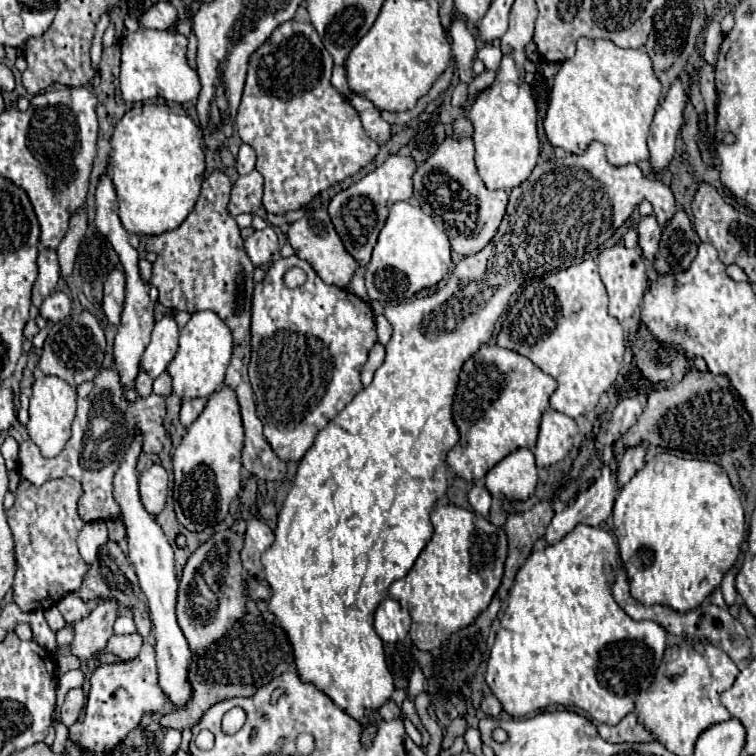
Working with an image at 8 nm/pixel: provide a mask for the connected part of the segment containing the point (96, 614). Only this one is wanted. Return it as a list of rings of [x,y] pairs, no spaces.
[[[101,599],[97,607],[81,621],[69,623],[75,631],[71,643],[71,653],[81,661],[87,661],[91,655],[105,649],[109,637],[113,635],[113,623],[119,613],[119,603],[115,599]]]

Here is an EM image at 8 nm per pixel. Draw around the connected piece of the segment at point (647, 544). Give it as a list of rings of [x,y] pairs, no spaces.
[[[671,453],[655,455],[617,493],[613,523],[631,595],[645,605],[669,605],[677,611],[691,611],[721,585],[723,575],[741,553],[745,535],[743,505],[725,469],[711,461],[683,459]]]

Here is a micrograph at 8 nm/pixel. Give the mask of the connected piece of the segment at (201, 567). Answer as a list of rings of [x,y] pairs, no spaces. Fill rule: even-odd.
[[[229,527],[219,529],[211,539],[201,543],[183,567],[177,589],[177,623],[191,647],[203,657],[217,639],[227,635],[235,621],[247,613],[247,591],[243,581],[243,565],[239,553],[243,549],[243,535]]]

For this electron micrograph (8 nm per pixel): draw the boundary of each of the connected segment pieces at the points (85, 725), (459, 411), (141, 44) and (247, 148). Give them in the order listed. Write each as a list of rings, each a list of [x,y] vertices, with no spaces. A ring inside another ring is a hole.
[[[145,641],[141,653],[135,659],[99,665],[93,671],[89,681],[87,713],[83,721],[77,721],[67,729],[69,739],[85,753],[107,755],[129,735],[129,731],[133,731],[139,725],[143,713],[161,713],[165,703],[167,699],[157,687],[155,649],[149,641]]]
[[[483,345],[463,365],[461,371],[453,403],[453,419],[459,427],[461,437],[459,443],[447,453],[447,465],[453,467],[465,481],[475,481],[485,477],[493,465],[497,465],[515,449],[533,449],[541,415],[549,407],[549,397],[555,389],[557,381],[551,375],[543,373],[527,357],[499,345]]]
[[[137,29],[135,33],[125,31],[121,39],[121,95],[125,101],[147,101],[161,97],[167,103],[187,103],[199,97],[201,83],[197,71],[187,65],[187,39],[179,33]]]
[[[241,145],[239,147],[239,155],[237,155],[237,171],[239,171],[239,175],[247,175],[247,173],[251,173],[253,169],[255,169],[255,151],[253,151],[253,147],[251,145]]]

